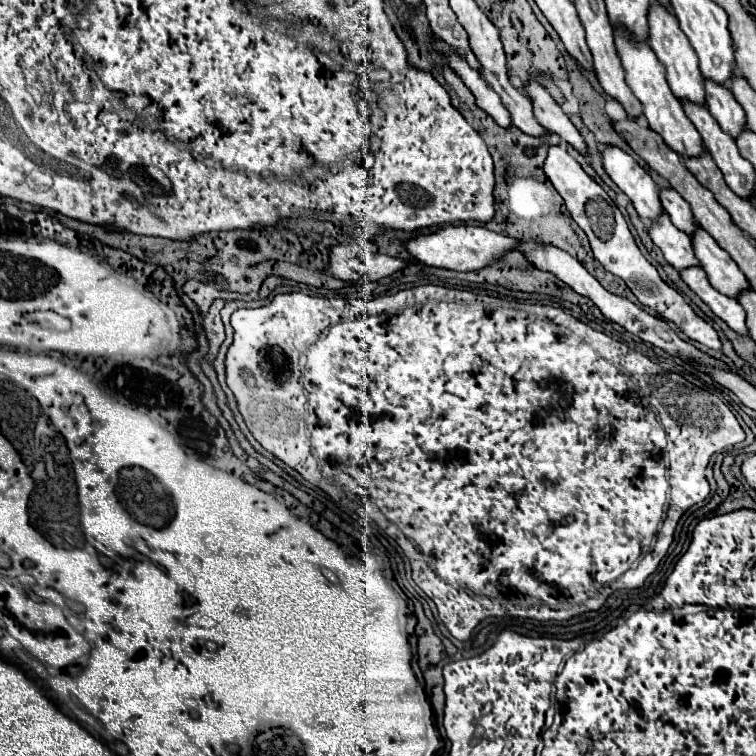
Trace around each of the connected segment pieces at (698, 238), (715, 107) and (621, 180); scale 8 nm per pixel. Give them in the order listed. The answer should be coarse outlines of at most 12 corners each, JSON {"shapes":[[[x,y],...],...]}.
{"shapes":[[[696,226],[694,254],[708,282],[726,296],[748,288],[746,276],[718,242]],[[704,80],[706,106],[736,138],[746,124],[742,106],[724,84]],[[600,150],[606,174],[642,220],[662,212],[654,180],[630,154]]]}

